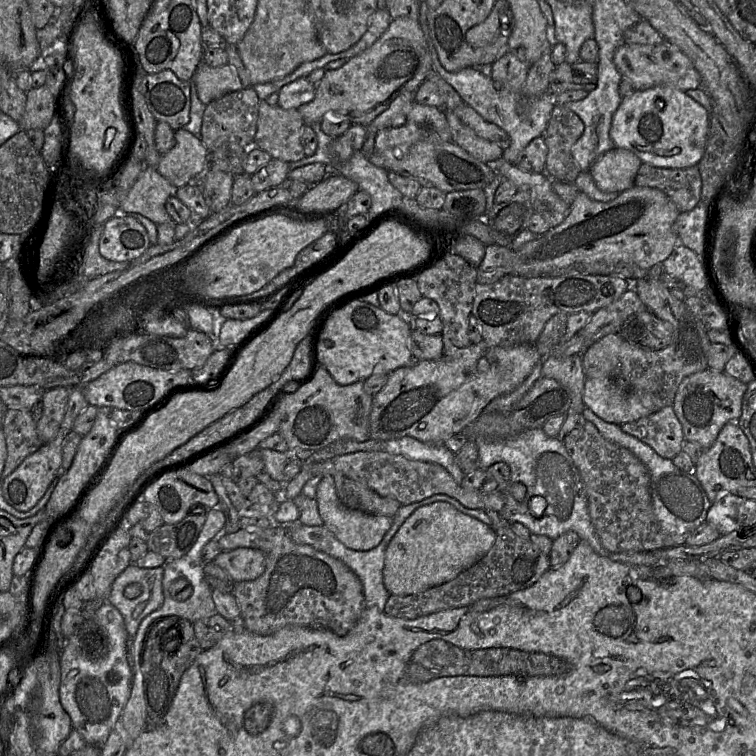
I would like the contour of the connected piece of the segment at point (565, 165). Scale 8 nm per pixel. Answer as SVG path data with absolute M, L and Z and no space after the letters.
M569 90L555 96L552 110L543 138L548 147L545 173L552 179L573 183L580 168L572 157L571 148L584 132L581 118L565 104L586 98L585 90Z

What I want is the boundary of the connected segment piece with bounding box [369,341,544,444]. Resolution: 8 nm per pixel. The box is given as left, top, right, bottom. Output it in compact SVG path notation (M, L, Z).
M482 341L457 350L452 357L444 355L438 360L419 360L398 368L389 374L386 385L373 396L370 438L387 441L409 436L426 444L445 444L452 435L465 431L493 399L520 386L543 358L535 344L502 347L489 346Z

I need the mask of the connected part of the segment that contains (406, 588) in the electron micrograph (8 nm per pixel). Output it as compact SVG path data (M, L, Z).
M447 502L422 506L405 520L386 549L385 588L391 595L407 596L446 583L482 559L496 537L493 527L463 514Z

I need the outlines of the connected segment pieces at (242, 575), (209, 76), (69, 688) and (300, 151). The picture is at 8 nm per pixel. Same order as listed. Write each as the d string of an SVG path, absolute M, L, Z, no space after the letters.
M252 548L221 551L213 562L225 570L235 583L257 579L266 567L264 553Z
M227 63L220 67L204 64L193 75L198 96L205 105L226 93L243 88L236 68Z
M105 601L95 611L92 618L105 631L108 641L108 652L105 657L91 658L82 648L82 641L78 634L64 641L64 646L60 652L61 680L59 699L62 707L71 719L73 729L82 736L86 744L101 746L106 742L111 732L118 728L119 718L131 694L133 670L127 658L127 641L129 636L120 611Z
M261 100L253 146L266 151L273 159L287 163L299 161L306 157L302 144L304 125L297 109L286 110Z

